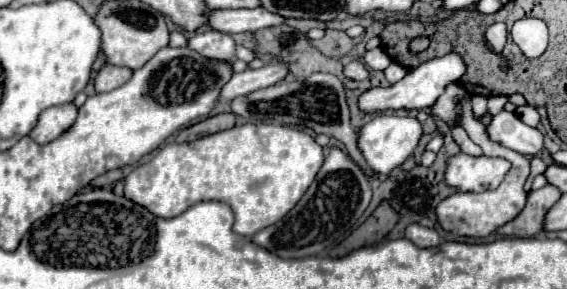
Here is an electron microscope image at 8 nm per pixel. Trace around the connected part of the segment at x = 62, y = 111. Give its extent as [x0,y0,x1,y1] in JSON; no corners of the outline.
[29,104,77,144]

